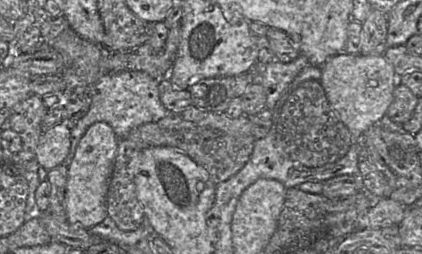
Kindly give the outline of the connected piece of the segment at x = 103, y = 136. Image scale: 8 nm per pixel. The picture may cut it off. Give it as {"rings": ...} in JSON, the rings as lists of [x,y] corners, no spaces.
{"rings":[[[106,122],[92,124],[81,138],[68,167],[66,186],[67,221],[86,229],[101,223],[107,216],[106,196],[118,149],[118,137]]]}

